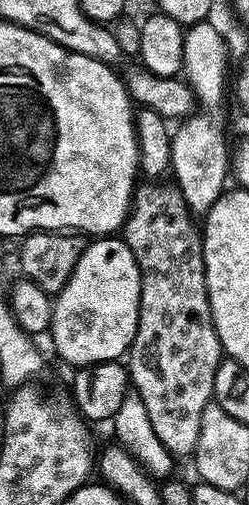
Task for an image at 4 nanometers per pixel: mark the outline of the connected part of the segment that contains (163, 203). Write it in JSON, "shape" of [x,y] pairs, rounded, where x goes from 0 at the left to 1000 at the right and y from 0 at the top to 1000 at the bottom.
{"shape":[[[622,356],[598,364],[610,368],[554,370],[526,426],[486,457],[486,469],[550,507],[550,519],[574,541],[558,648],[518,695],[526,756],[538,774],[594,810],[614,855],[679,897],[731,911],[731,907],[779,909],[799,897],[823,808],[851,802],[871,737],[904,715],[904,703],[847,616],[803,442],[771,424],[715,366],[667,368],[667,364],[667,358]]]}

